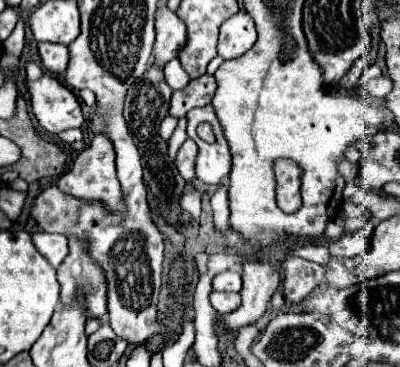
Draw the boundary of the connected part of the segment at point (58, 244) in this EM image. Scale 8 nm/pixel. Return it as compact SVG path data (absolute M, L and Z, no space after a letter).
M39 232L39 236L35 236L37 240L33 240L35 248L51 262L51 266L59 266L65 256L69 254L69 246L67 246L67 236L65 234L45 234Z

